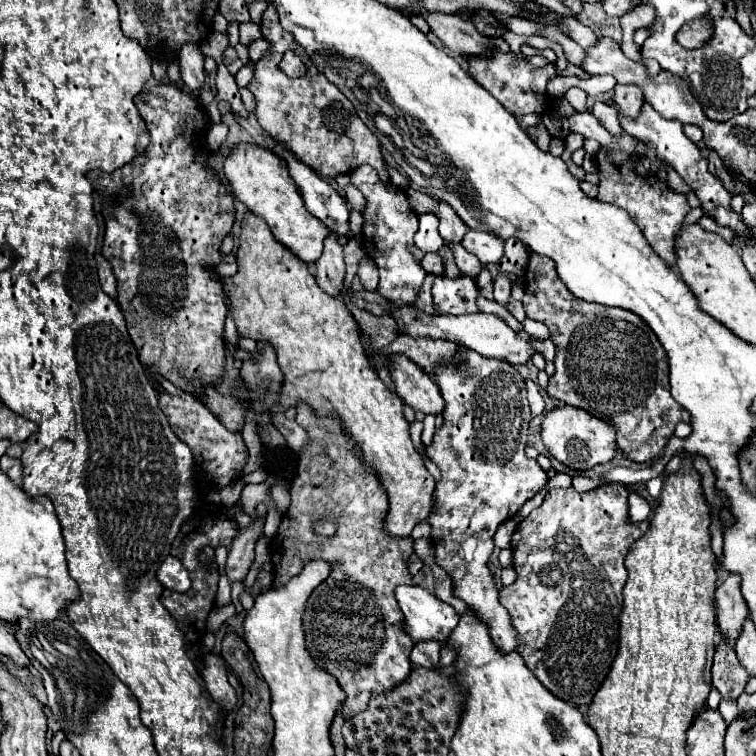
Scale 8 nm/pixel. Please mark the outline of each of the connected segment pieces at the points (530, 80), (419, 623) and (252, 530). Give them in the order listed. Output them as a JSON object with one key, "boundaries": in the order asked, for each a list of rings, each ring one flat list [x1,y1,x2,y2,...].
{"boundaries":[[[495,53,495,57,489,59,469,59,469,73,477,79,479,85,483,85,495,99,499,99,499,103,513,113,517,119,521,119,523,115,529,113,547,113,551,105,541,105,545,101,545,87,547,81,551,77,555,77,555,65,549,63,547,67,539,69,533,67,523,55,515,55,515,53]],[[399,585,395,599,403,613,403,629,413,641,439,641,445,643,459,623,455,609,427,589,417,585]],[[257,519,251,527,241,527,239,535,233,541,233,547,229,551,227,563,225,563,225,575,229,581,243,581,253,559,255,559,255,541,263,531,263,519]]]}

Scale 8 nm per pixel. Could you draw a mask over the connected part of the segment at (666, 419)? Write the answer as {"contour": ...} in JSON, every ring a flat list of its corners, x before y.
{"contour":[[529,253,529,265,523,279,523,309,529,319,547,325,547,329,551,331,551,339,557,347,555,375,549,379,549,395,567,405,585,409,603,421,609,421,617,431,617,445,631,461,645,463,659,457,669,437,673,435,675,425,679,421,689,423,691,417,669,393,669,363,665,349,657,341,655,333,641,317,631,311,575,299,575,295,571,295,559,279,555,263,543,255]]}

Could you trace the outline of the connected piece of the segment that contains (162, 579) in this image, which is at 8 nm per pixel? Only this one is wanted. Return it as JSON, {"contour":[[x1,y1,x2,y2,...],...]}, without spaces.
{"contour":[[171,555,161,563,161,567,157,571,157,579,165,589,171,589,177,593,185,593,191,587,189,571,181,565,179,559,175,559]]}

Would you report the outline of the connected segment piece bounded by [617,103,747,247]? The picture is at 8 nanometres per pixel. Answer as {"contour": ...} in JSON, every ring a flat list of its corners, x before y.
{"contour":[[643,103,641,107,641,113,639,113,639,119,623,119,617,111,617,117,619,117,619,123,623,127,625,133,629,133,631,137,643,141,643,143,649,143,655,147,657,151,657,157,667,161,679,175,681,179,697,193,697,197,701,199,701,207,707,215,711,215,717,225,723,225,723,227,731,227,735,233,737,233,737,243,735,247,741,247,745,241,747,241,747,225,741,223,741,217,729,207,729,201,731,201,731,193,719,183,717,177,713,177,709,171,707,171,707,161,701,157,701,151,697,149,695,143,691,143,691,139,685,137,683,133,683,123,679,121,669,121,669,119,663,119,651,105]]}

